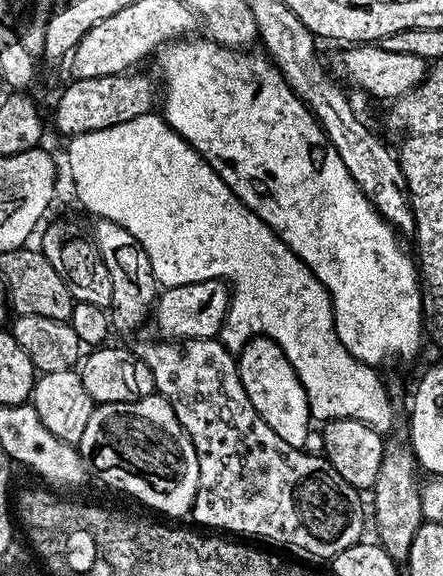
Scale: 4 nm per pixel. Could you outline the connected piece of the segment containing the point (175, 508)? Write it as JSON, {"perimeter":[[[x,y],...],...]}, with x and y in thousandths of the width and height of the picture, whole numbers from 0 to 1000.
{"perimeter":[[[350,681],[305,698],[235,698],[214,703],[208,722],[199,729],[199,743],[190,743],[190,757],[174,767],[172,780],[199,804],[210,828],[214,823],[235,842],[251,844],[257,851],[278,851],[280,856],[296,858],[307,870],[323,872],[325,877],[341,878],[343,884],[359,885],[366,892],[377,892],[377,896],[366,894],[377,901],[402,903],[409,892],[427,894],[436,887],[438,863],[442,861],[447,828],[451,826],[451,806],[442,799],[442,778],[433,771],[433,764],[415,750],[406,729],[397,729],[397,715],[388,715],[388,701],[379,701],[379,694],[368,691],[363,684]]]}

